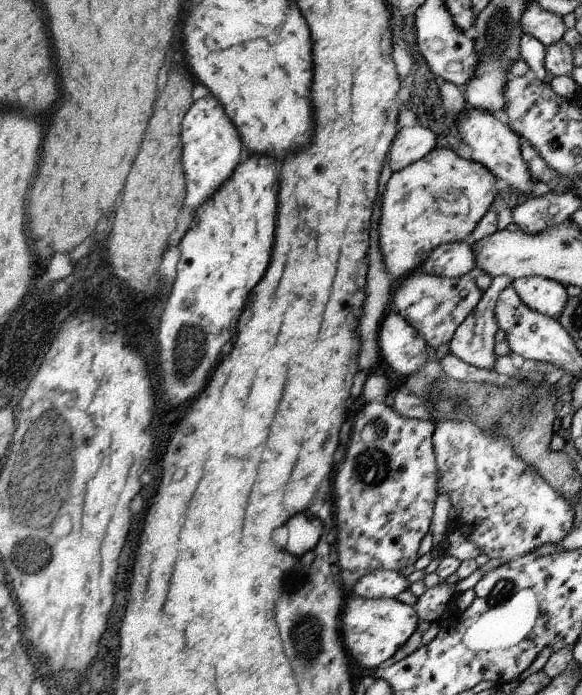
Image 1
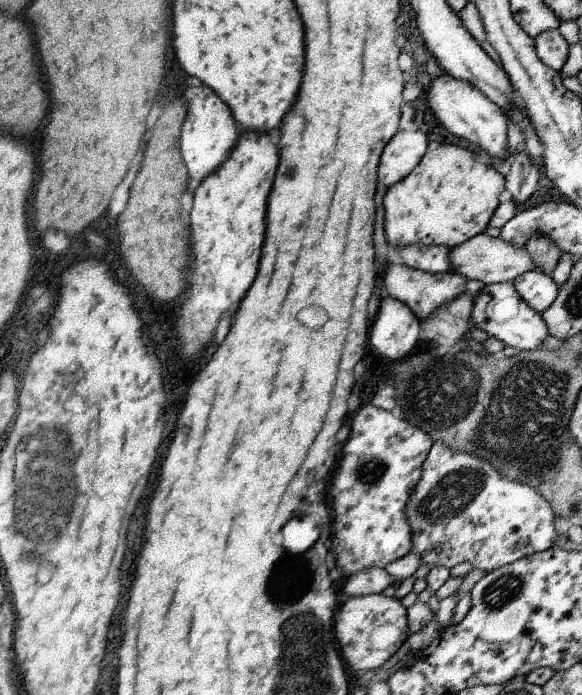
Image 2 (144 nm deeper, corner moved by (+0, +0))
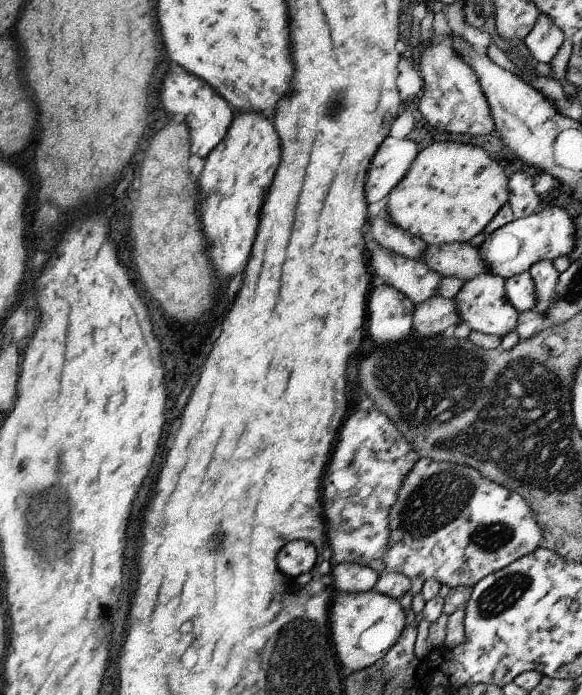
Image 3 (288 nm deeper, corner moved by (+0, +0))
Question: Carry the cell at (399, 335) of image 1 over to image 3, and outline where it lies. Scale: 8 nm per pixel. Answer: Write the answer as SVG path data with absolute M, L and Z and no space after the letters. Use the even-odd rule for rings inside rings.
M377 282L371 290L371 302L367 302L367 332L369 336L383 344L383 342L395 342L401 340L409 330L413 328L413 302L403 292Z

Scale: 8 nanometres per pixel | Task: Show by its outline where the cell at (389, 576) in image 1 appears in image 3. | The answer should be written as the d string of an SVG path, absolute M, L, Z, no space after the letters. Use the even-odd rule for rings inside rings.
M337 564L331 582L333 588L339 594L359 594L359 592L369 592L373 590L373 584L377 582L379 574L367 566L361 564Z

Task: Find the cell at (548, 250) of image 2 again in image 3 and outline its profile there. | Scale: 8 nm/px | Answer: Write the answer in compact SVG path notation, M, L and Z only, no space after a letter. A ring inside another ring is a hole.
M537 262L531 266L529 276L535 284L535 298L537 298L533 312L539 312L541 318L545 318L555 298L555 286L559 282L559 272L555 272L551 262Z

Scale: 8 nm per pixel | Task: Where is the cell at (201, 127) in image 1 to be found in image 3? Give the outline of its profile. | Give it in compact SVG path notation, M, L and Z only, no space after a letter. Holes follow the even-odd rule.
M189 72L165 74L159 90L159 102L167 112L173 112L173 120L181 116L185 118L187 126L191 126L191 154L199 158L205 158L209 150L213 150L219 142L223 142L223 138L227 138L231 120L235 118L229 102L221 98L221 94L213 92L211 86L207 86L199 76Z

